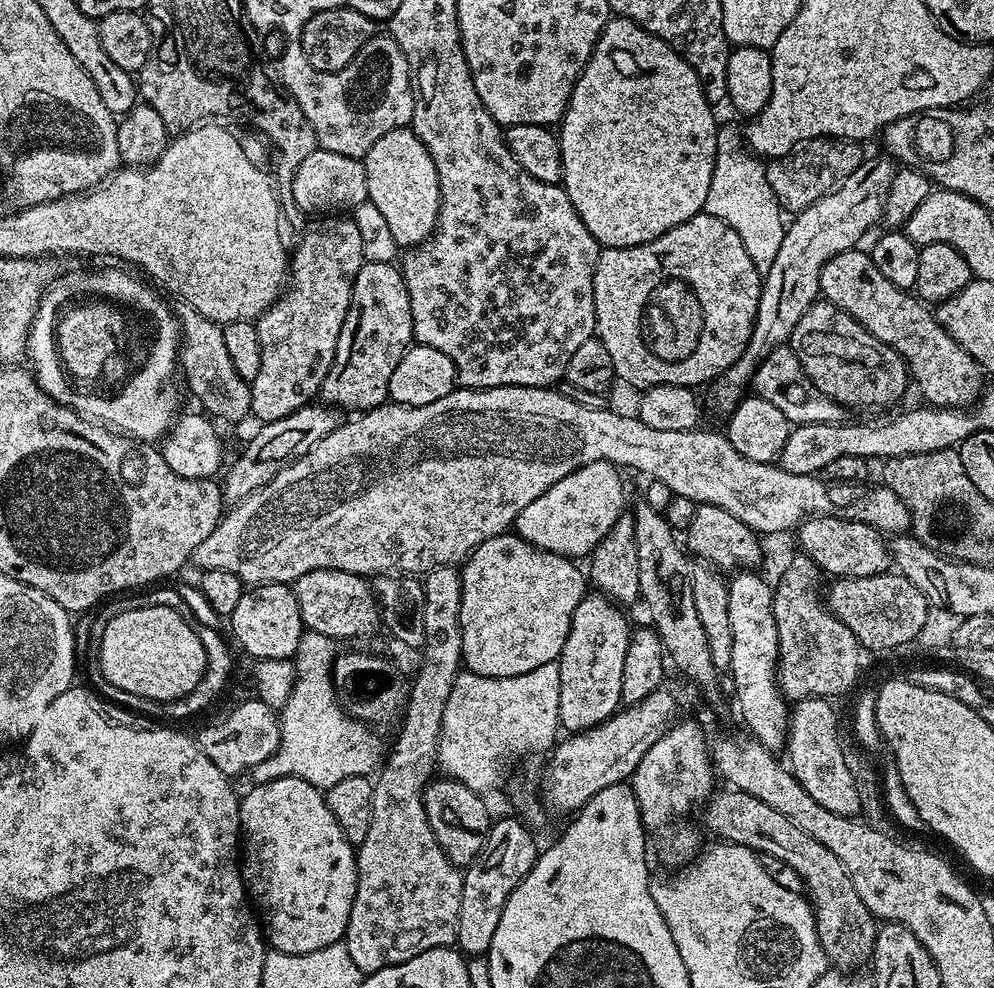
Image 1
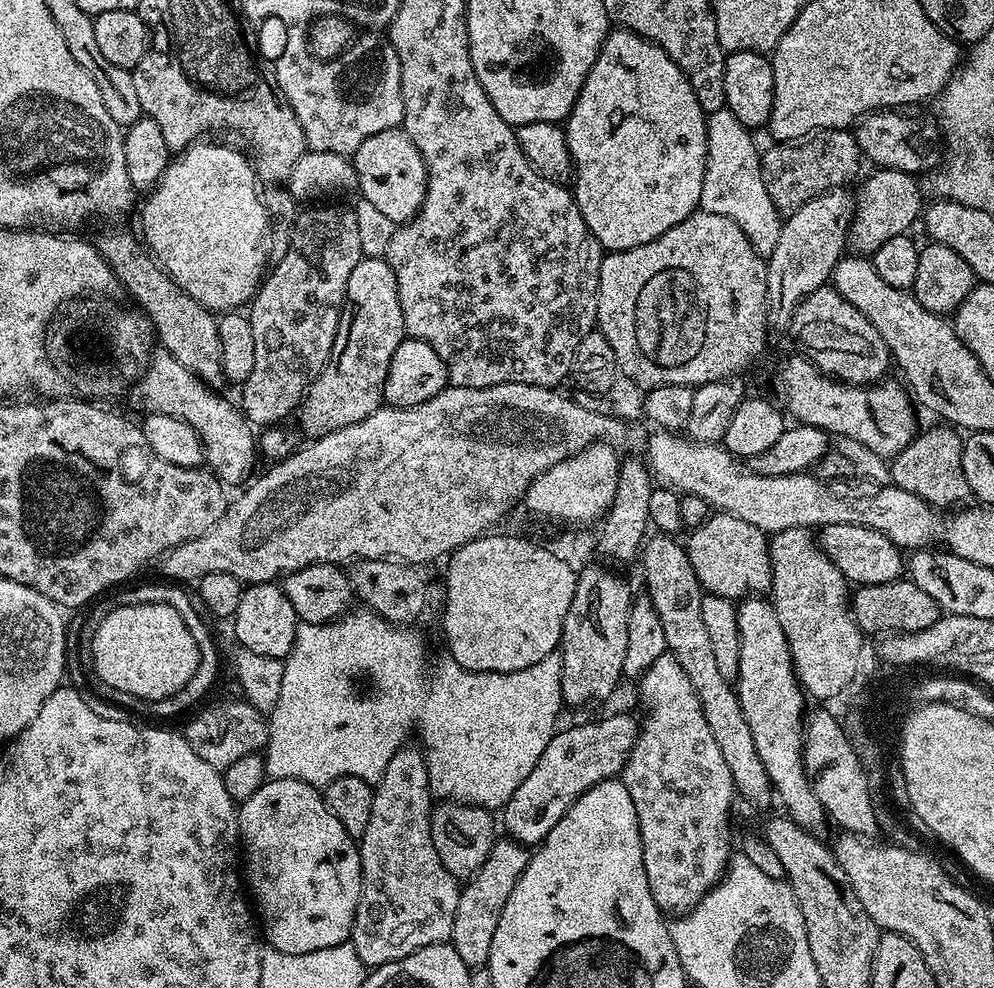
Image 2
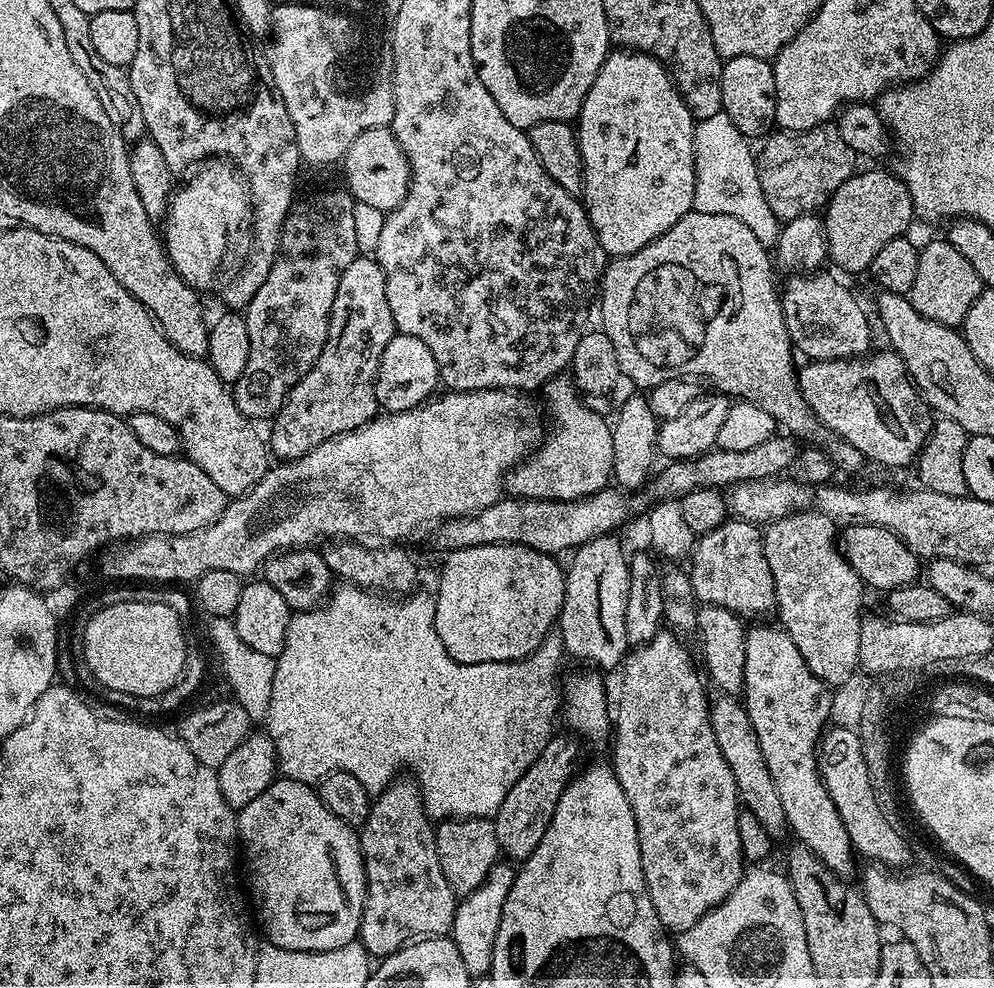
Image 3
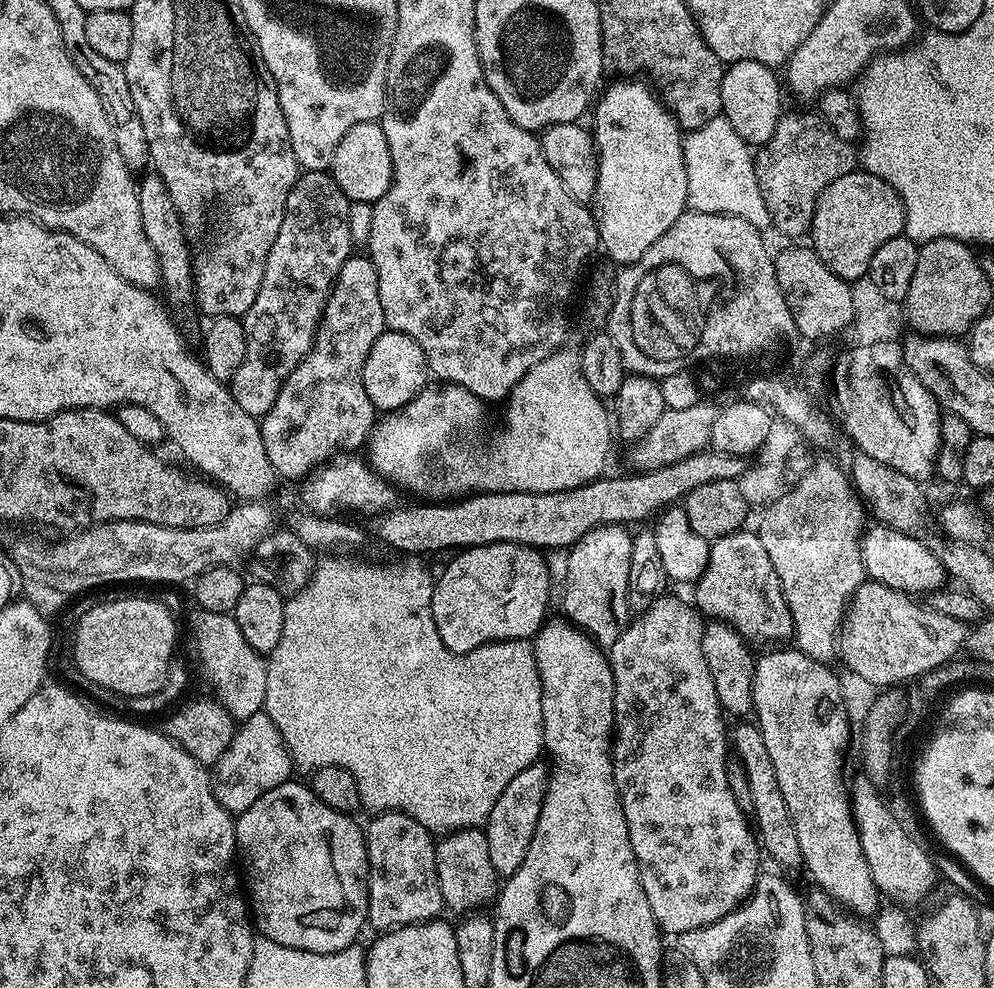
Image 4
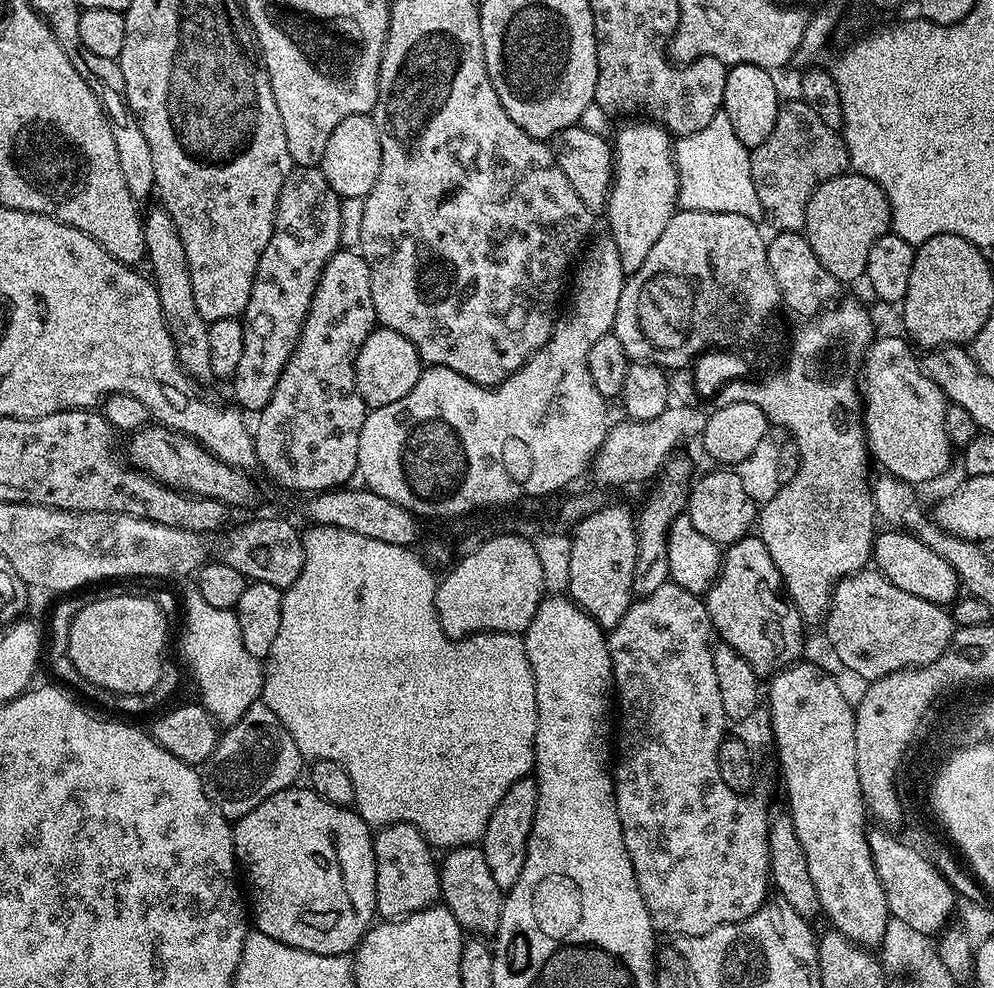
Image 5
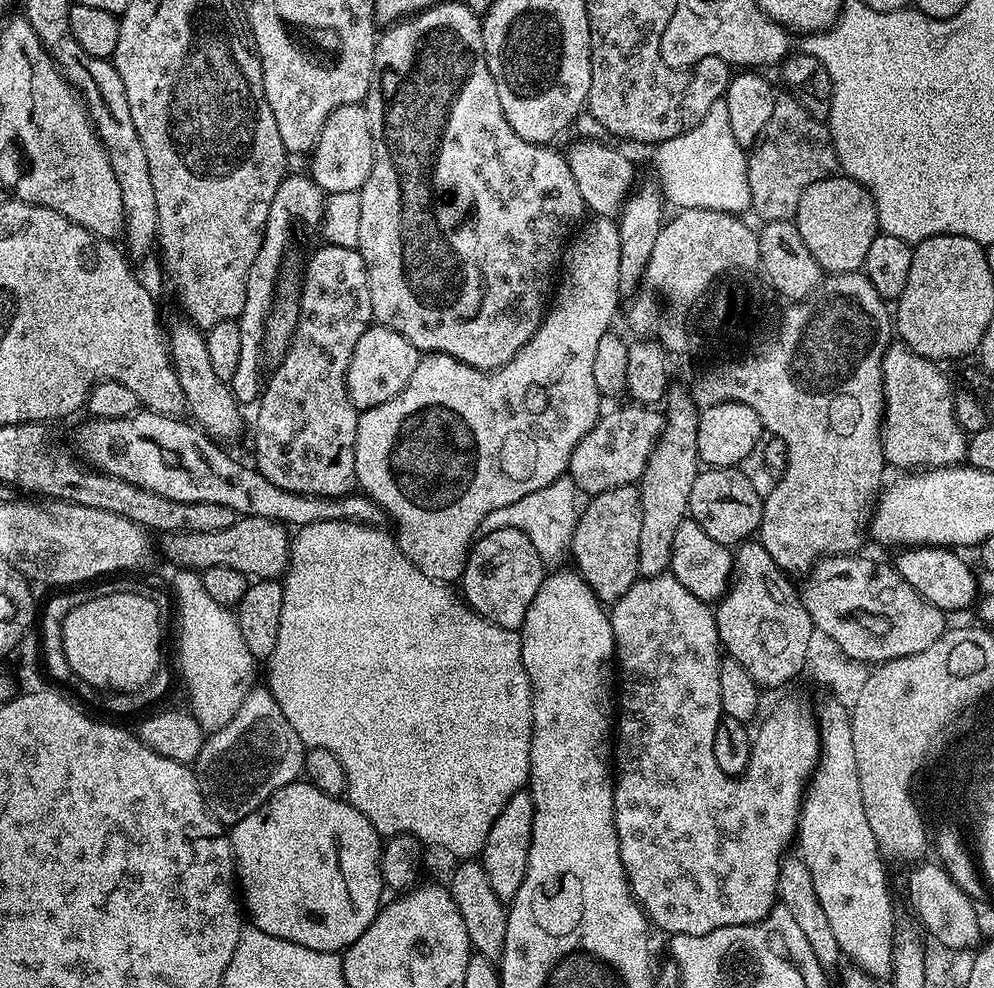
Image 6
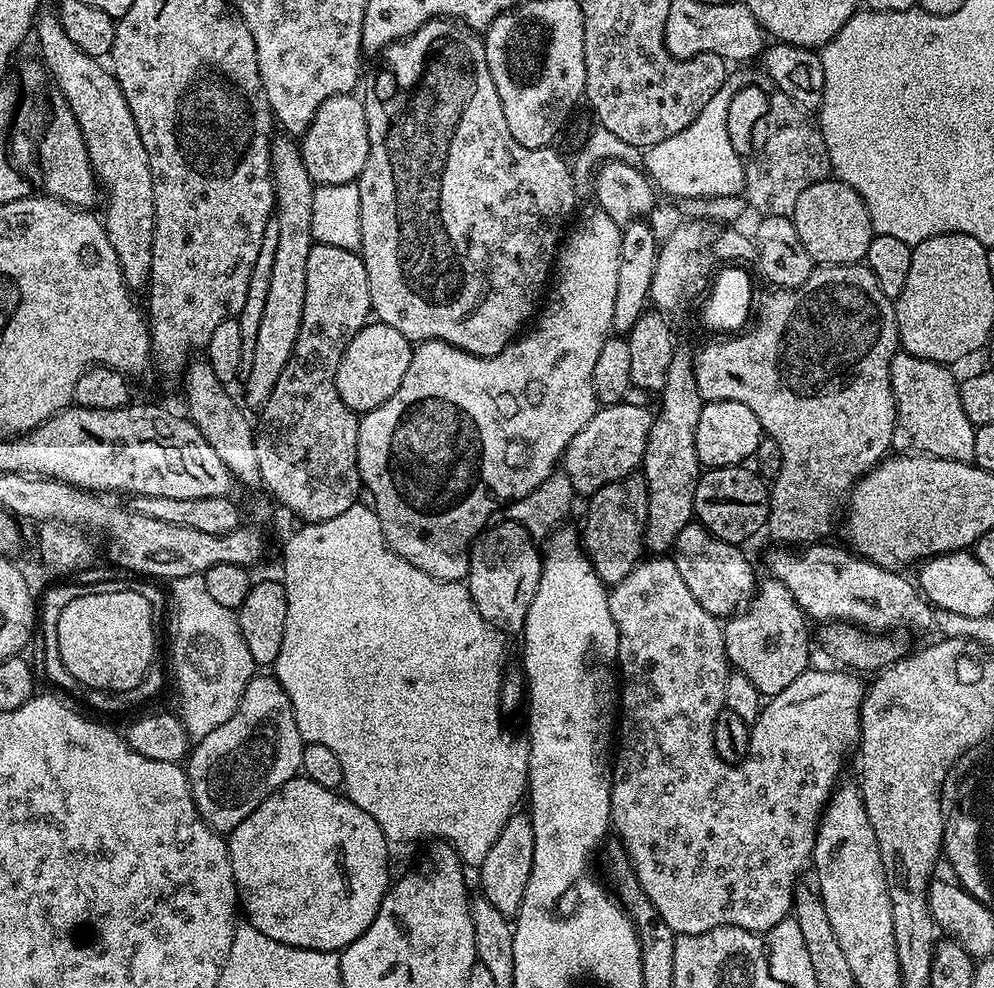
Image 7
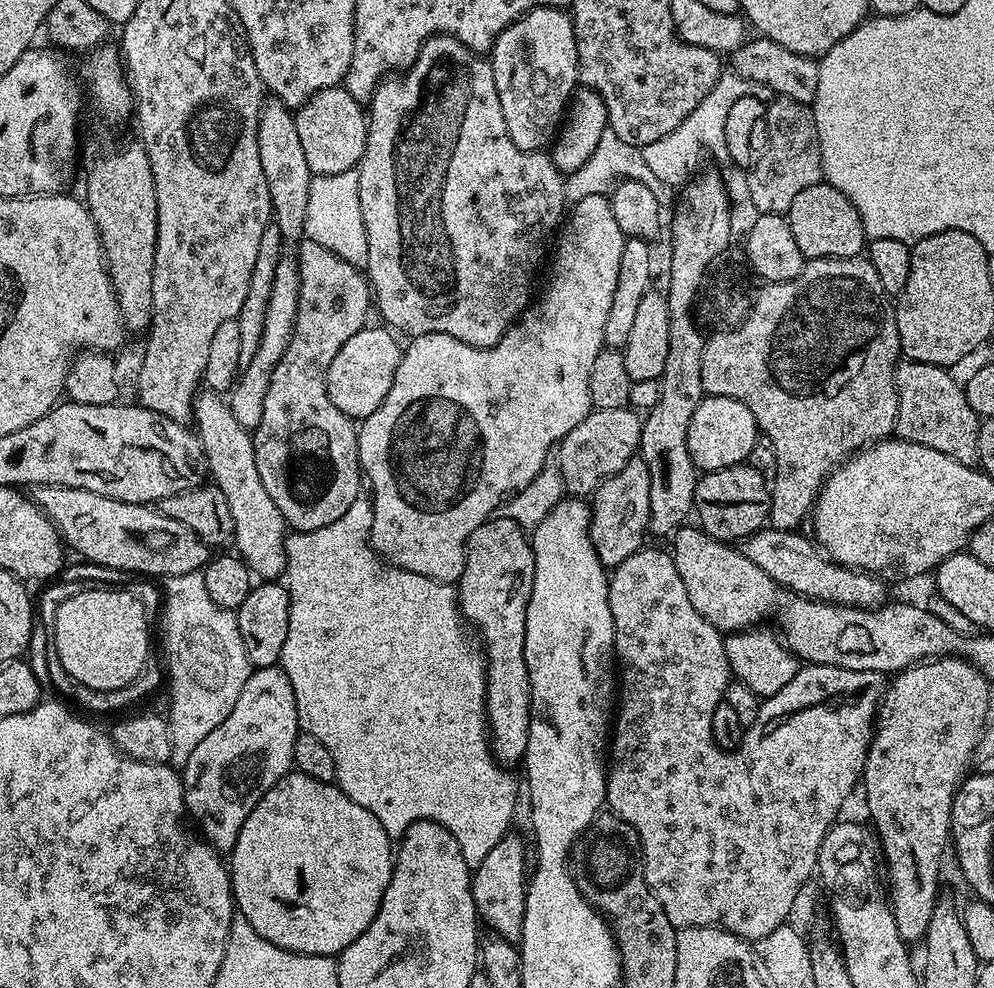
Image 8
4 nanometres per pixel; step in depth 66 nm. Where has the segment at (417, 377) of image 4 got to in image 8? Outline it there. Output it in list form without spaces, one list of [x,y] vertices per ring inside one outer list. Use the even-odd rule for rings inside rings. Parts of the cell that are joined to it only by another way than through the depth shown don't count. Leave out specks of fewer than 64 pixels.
[[[366,326],[354,334],[354,338],[350,338],[350,342],[346,342],[346,346],[334,354],[334,362],[330,362],[326,378],[330,402],[334,402],[342,414],[352,417],[356,422],[362,422],[374,414],[374,410],[382,406],[386,394],[390,394],[402,351],[402,344],[395,340],[397,337],[387,327],[372,327]]]

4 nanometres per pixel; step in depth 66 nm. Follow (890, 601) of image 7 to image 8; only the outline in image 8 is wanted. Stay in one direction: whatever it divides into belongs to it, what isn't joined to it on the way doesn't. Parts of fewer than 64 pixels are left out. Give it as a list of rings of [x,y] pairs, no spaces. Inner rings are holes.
[[[766,526],[746,539],[737,541],[736,547],[750,562],[770,575],[770,578],[799,596],[851,608],[878,608],[889,599],[889,585],[880,577],[868,572],[858,572],[855,568],[847,568],[830,560],[806,534],[805,536],[795,529]]]

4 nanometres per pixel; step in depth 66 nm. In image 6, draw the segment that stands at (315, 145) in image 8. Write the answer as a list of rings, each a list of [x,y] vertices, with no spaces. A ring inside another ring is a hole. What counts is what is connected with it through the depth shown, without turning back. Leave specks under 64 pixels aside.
[[[347,104],[334,110],[334,114],[326,118],[326,126],[322,126],[318,134],[318,142],[310,153],[310,159],[312,159],[311,178],[318,182],[318,186],[326,194],[360,191],[366,178],[370,178],[374,162],[370,122],[363,104]]]

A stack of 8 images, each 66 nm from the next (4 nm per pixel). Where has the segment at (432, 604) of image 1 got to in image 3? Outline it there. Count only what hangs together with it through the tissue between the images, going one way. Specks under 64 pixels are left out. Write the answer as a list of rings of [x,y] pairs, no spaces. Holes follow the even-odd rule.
[[[404,779],[393,780],[373,799],[370,814],[358,829],[366,885],[358,939],[372,958],[389,956],[413,940],[451,933],[458,903],[456,893],[450,890],[450,882],[446,882],[446,874],[442,874],[442,866],[438,866],[436,830],[428,811],[424,809],[420,788],[415,779]]]

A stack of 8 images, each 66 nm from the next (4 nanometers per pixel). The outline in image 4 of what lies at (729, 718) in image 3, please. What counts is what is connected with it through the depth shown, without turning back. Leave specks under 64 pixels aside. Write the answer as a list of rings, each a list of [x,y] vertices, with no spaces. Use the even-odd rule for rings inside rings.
[[[740,722],[730,732],[730,748],[735,759],[739,760],[746,772],[750,784],[753,810],[751,819],[754,831],[759,839],[761,849],[776,859],[776,864],[785,873],[801,871],[804,868],[802,846],[798,846],[798,833],[794,831],[794,822],[790,818],[790,810],[786,810],[786,798],[782,798],[782,790],[778,790],[778,778],[774,775],[774,765],[770,762],[770,754],[766,751],[766,742],[762,742],[762,734],[755,723]],[[748,723],[748,724],[744,724]],[[736,751],[736,752],[734,752]],[[756,819],[756,820],[755,820]],[[788,871],[788,872],[787,872]]]

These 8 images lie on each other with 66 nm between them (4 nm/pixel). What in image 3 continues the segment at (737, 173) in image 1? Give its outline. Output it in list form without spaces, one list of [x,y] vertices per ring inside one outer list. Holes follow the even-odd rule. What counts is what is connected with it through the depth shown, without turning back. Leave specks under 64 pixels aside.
[[[723,110],[714,114],[714,118],[706,118],[697,123],[694,134],[696,181],[692,206],[702,214],[726,214],[738,218],[738,222],[743,222],[745,226],[750,226],[750,230],[754,230],[754,238],[758,238],[758,242],[772,246],[780,237],[782,222],[774,214],[774,210],[770,210],[766,194],[762,194],[754,148],[748,144],[751,144],[749,137],[740,133],[738,126],[730,122]]]

